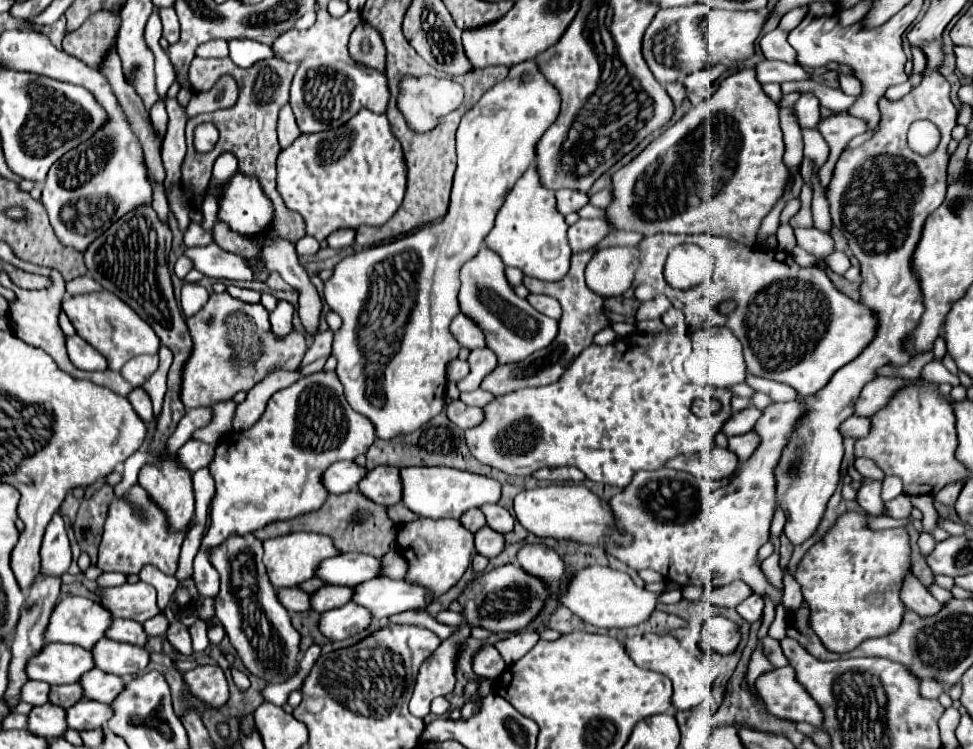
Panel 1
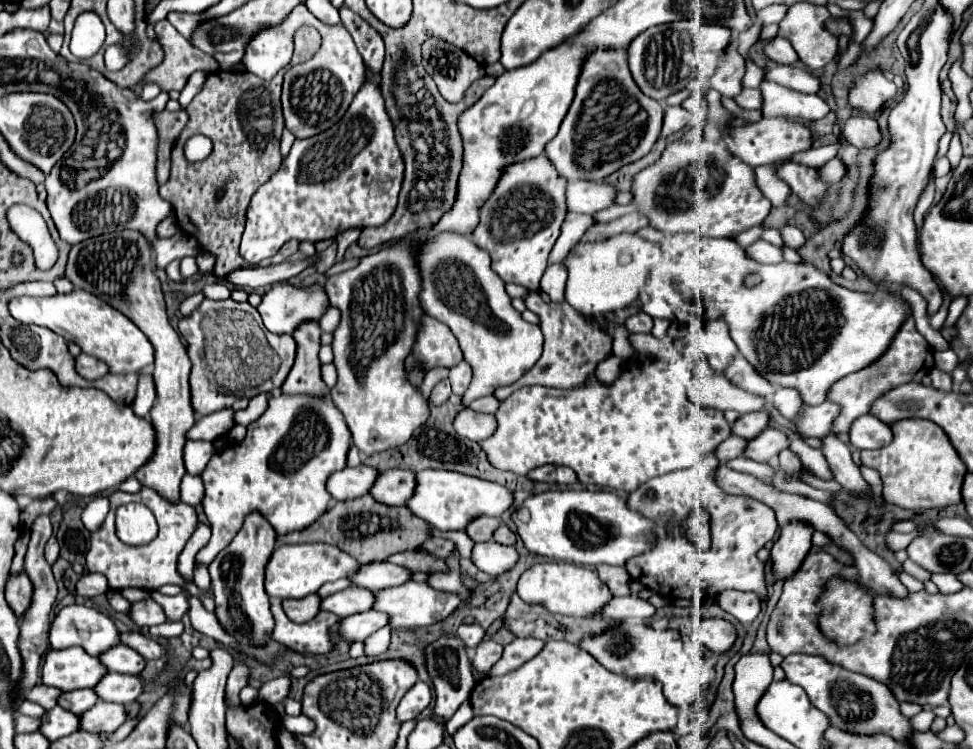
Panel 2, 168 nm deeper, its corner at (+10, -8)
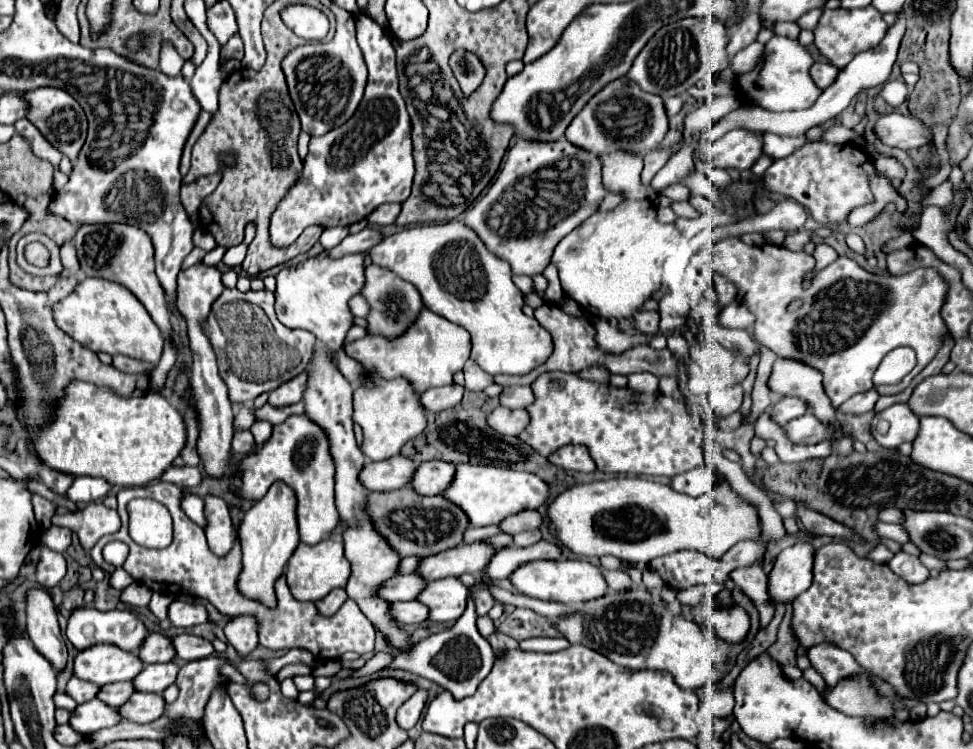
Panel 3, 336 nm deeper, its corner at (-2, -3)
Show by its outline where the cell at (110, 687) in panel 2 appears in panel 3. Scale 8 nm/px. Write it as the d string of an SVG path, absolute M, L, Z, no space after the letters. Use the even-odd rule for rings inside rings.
M175 662L153 664L153 666L145 666L145 670L133 682L139 692L163 694L163 690L177 680L177 674L179 674L179 666Z

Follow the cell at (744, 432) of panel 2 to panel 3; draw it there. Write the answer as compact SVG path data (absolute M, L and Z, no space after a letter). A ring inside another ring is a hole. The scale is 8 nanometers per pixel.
M783 396L773 408L771 408L771 418L779 424L785 426L787 422L803 416L807 412L807 404L803 404L803 400L795 398L795 396Z

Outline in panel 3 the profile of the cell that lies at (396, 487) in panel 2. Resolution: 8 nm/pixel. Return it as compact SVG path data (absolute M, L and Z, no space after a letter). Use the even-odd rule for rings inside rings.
M431 460L419 464L411 488L423 496L435 496L445 492L451 486L457 464L445 460Z

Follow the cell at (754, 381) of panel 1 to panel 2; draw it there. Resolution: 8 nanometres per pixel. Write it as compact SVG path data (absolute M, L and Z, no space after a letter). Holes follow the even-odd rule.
M737 355L737 357L735 357L735 363L727 367L725 377L727 377L733 385L741 387L743 391L749 391L749 393L753 393L753 395L759 395L759 397L763 397L763 399L769 399L769 397L775 395L775 387L773 387L767 379L759 377L759 373L757 373L753 367L749 367L747 361L743 361L741 355Z

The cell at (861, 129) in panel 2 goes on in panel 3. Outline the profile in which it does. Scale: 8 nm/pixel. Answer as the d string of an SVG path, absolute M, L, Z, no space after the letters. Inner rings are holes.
M897 112L879 118L875 126L875 134L881 138L883 144L903 150L921 148L933 142L933 132L921 120Z

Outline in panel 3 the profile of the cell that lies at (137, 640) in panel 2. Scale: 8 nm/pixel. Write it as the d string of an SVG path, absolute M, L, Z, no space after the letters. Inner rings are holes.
M181 634L173 638L173 646L179 658L183 660L199 660L199 658L207 658L215 652L213 644L201 636L193 636L193 634Z

